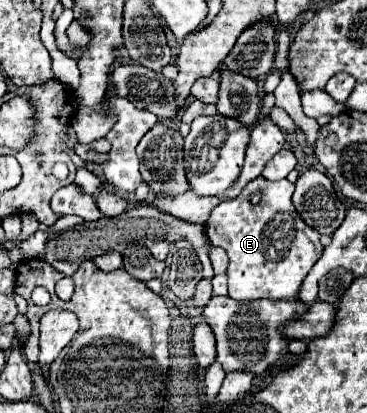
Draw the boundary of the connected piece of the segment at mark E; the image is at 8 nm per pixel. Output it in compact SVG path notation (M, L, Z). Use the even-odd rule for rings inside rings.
M262 175L252 179L238 197L228 199L228 201L220 201L214 211L210 213L208 221L206 221L206 235L210 237L212 245L222 247L228 257L228 295L238 299L238 301L248 301L248 299L296 299L302 287L304 277L308 275L308 271L312 269L312 265L318 261L318 257L322 255L324 247L320 243L320 233L314 231L312 227L308 227L298 215L296 209L290 201L294 193L294 183L290 183L288 179L280 179L280 181L268 181ZM260 191L262 193L262 201L258 205L252 205L248 201L248 197L252 193Z

